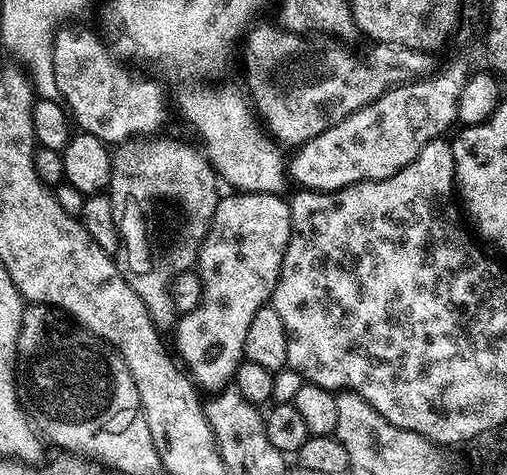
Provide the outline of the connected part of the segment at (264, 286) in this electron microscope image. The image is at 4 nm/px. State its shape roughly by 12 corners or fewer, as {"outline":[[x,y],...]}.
{"outline":[[225,194],[200,247],[200,304],[174,325],[215,393],[245,362],[292,236],[280,195]]}

